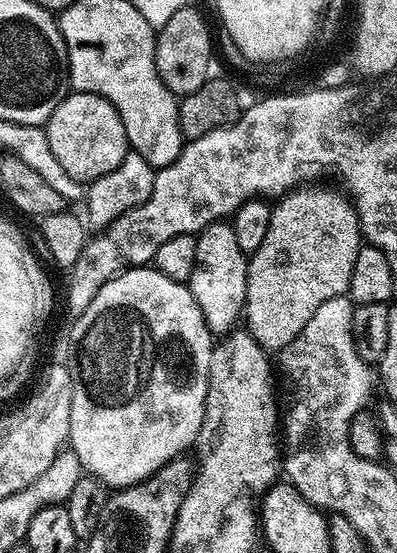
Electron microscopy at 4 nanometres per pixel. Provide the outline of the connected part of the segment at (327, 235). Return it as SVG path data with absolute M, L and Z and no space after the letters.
M301 186L292 189L291 192L279 197L272 204L270 214L270 226L266 229L266 239L262 241L262 246L248 256L248 277L246 278L246 302L244 303L243 319L247 322L246 330L253 338L265 348L265 350L281 350L288 343L292 342L306 326L310 318L318 311L318 306L330 300L338 298L347 293L350 286L350 274L354 274L354 258L358 258L358 250L362 246L362 233L360 231L360 215L356 212L356 205L343 191L335 192L332 188L312 188L316 186Z

